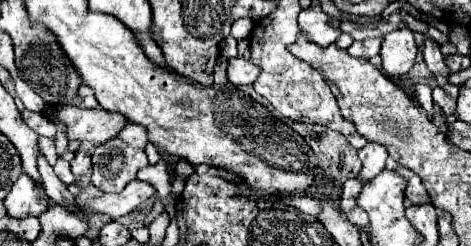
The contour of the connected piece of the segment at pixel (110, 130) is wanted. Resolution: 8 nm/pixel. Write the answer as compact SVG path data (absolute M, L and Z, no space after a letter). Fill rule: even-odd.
M71 104L59 106L57 120L67 126L69 140L91 140L93 144L105 144L129 124L123 114L109 110L85 110Z

